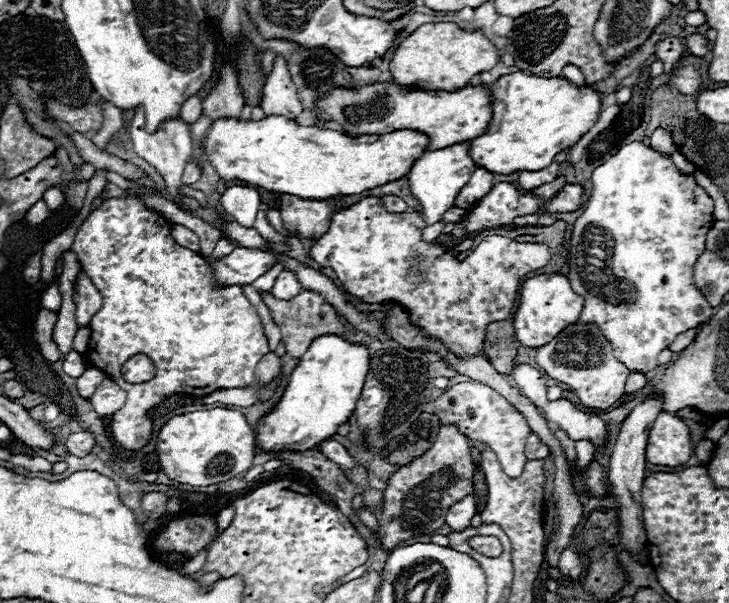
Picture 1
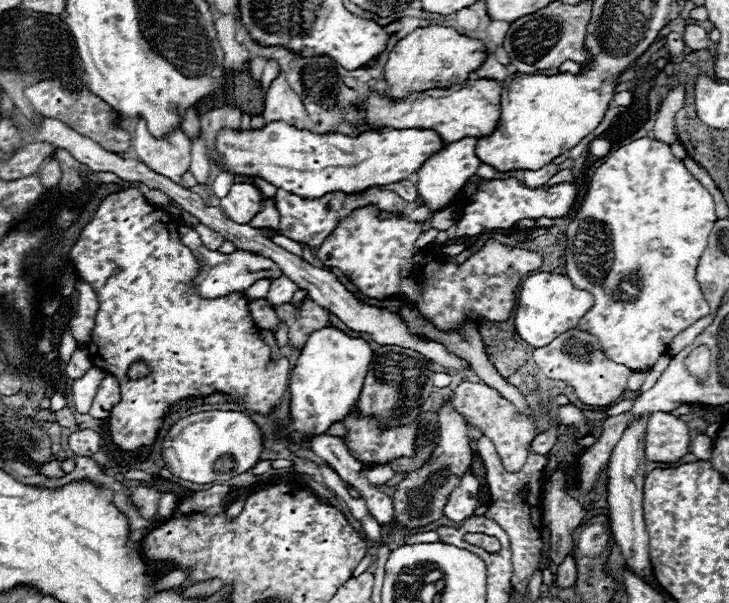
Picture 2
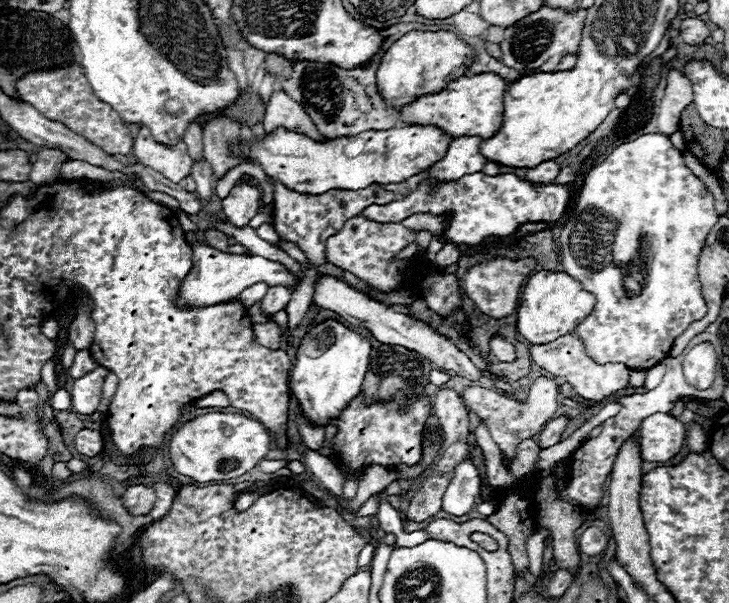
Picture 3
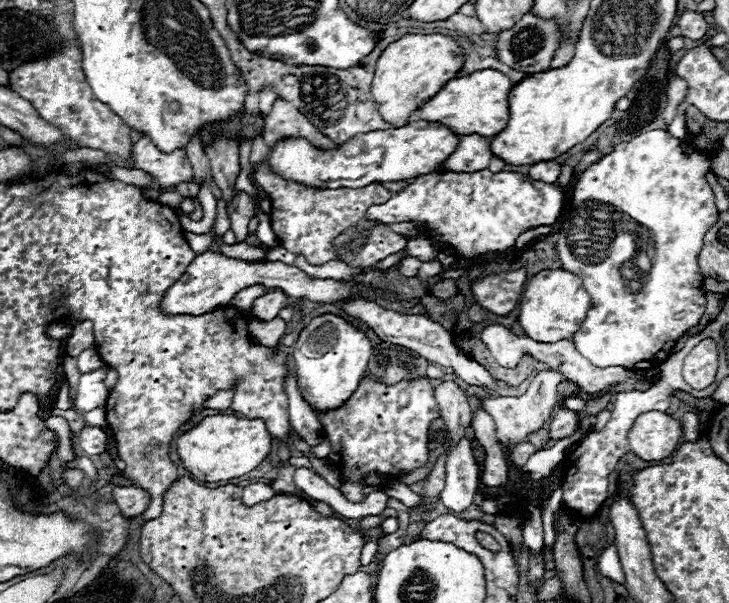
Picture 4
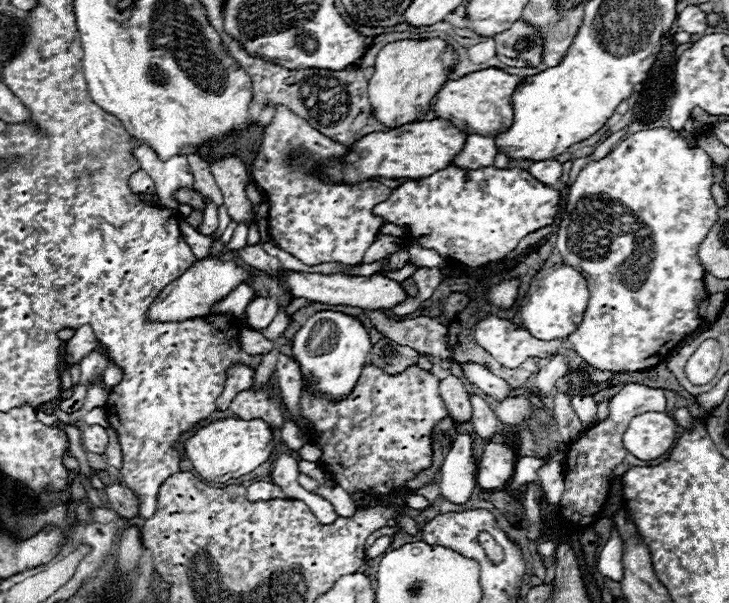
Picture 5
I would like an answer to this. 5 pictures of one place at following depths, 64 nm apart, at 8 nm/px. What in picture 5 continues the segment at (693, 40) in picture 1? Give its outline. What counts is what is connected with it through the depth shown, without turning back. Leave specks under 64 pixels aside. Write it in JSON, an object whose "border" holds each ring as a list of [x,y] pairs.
{"border":[[[686,6],[676,18],[676,26],[680,30],[688,32],[690,36],[698,36],[708,28],[706,26],[706,14],[698,6]]]}

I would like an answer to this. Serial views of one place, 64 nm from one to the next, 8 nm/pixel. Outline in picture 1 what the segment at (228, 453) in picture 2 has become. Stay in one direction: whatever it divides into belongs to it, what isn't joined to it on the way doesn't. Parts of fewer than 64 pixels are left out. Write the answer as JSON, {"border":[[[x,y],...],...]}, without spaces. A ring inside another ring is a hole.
{"border":[[[214,408],[178,414],[158,430],[156,452],[160,468],[168,478],[190,486],[210,486],[240,476],[252,468],[252,460],[256,456],[254,430],[238,410]],[[212,462],[216,464],[216,474],[208,476],[206,466]]]}

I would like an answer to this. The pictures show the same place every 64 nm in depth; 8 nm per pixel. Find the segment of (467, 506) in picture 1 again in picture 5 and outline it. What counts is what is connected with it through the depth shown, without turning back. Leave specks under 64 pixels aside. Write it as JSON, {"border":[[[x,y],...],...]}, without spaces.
{"border":[[[458,434],[444,464],[442,464],[442,484],[440,492],[442,496],[452,504],[466,504],[476,488],[476,460],[472,456],[472,438],[470,434]]]}

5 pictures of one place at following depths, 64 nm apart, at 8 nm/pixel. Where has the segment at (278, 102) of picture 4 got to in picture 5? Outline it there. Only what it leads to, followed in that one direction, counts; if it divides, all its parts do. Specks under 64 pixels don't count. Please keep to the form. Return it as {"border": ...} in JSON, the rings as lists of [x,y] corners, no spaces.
{"border":[[[276,106],[272,122],[264,128],[262,150],[258,152],[250,172],[252,182],[266,194],[266,200],[270,204],[268,226],[272,242],[308,266],[326,262],[360,264],[362,254],[368,250],[370,242],[374,242],[378,228],[384,224],[382,218],[372,214],[372,208],[384,202],[392,190],[378,180],[368,180],[352,186],[330,184],[328,180],[310,176],[306,168],[300,168],[290,160],[290,152],[298,146],[304,146],[318,160],[330,156],[344,158],[348,154],[346,146],[326,138],[288,108]]]}

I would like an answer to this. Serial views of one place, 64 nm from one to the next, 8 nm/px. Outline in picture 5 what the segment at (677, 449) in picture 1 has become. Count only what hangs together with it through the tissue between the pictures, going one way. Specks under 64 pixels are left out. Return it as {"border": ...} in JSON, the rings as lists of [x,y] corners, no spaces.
{"border":[[[646,412],[634,416],[626,434],[624,446],[640,460],[656,460],[668,454],[678,438],[678,424],[664,412]]]}

